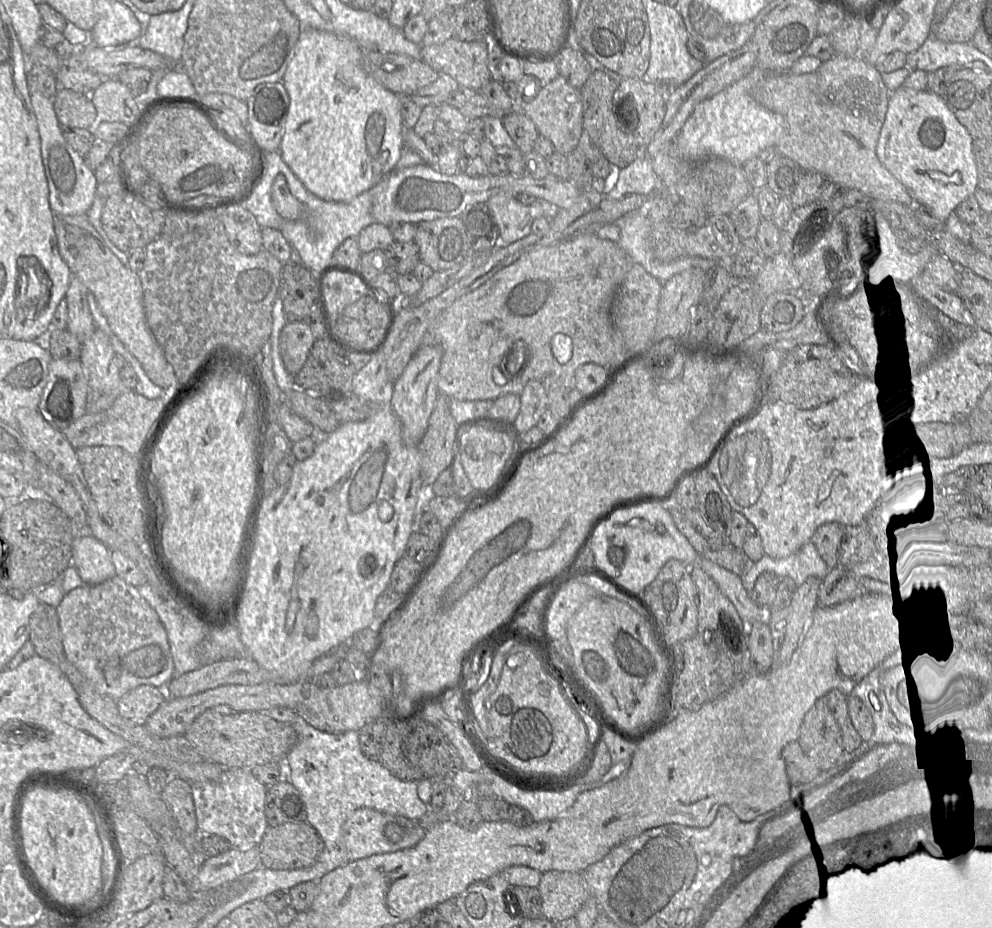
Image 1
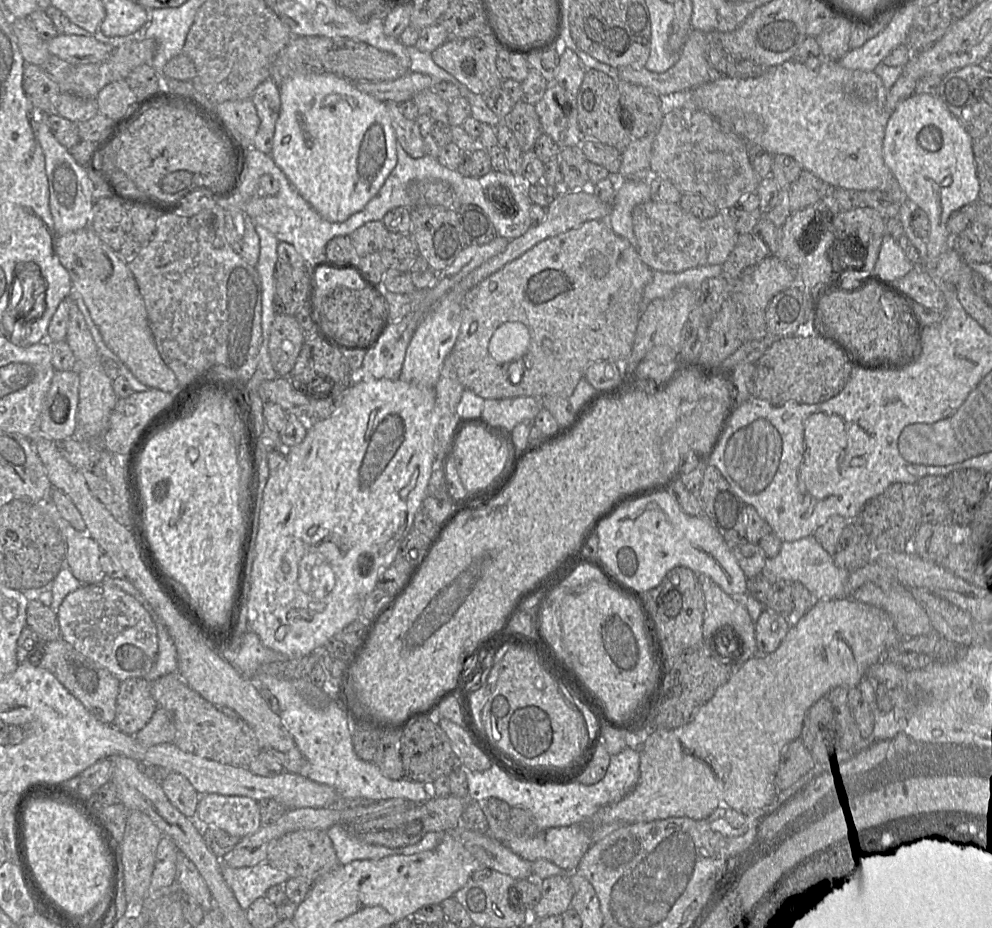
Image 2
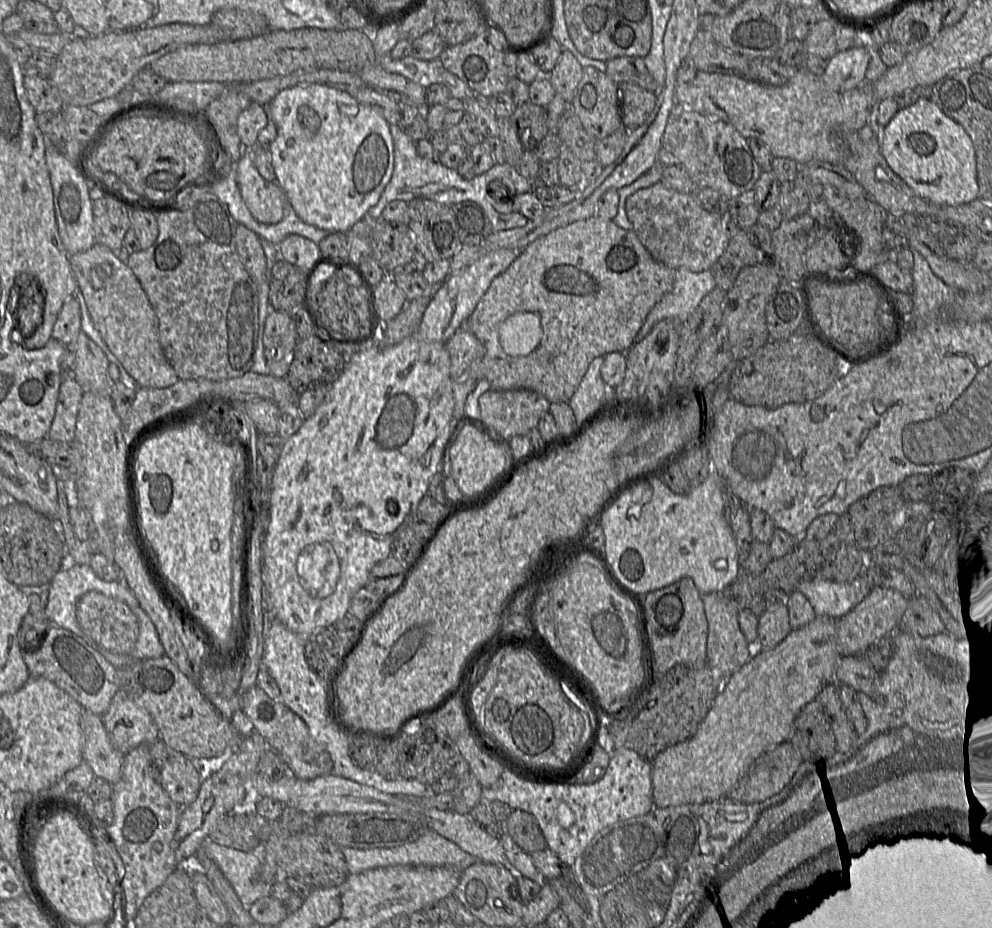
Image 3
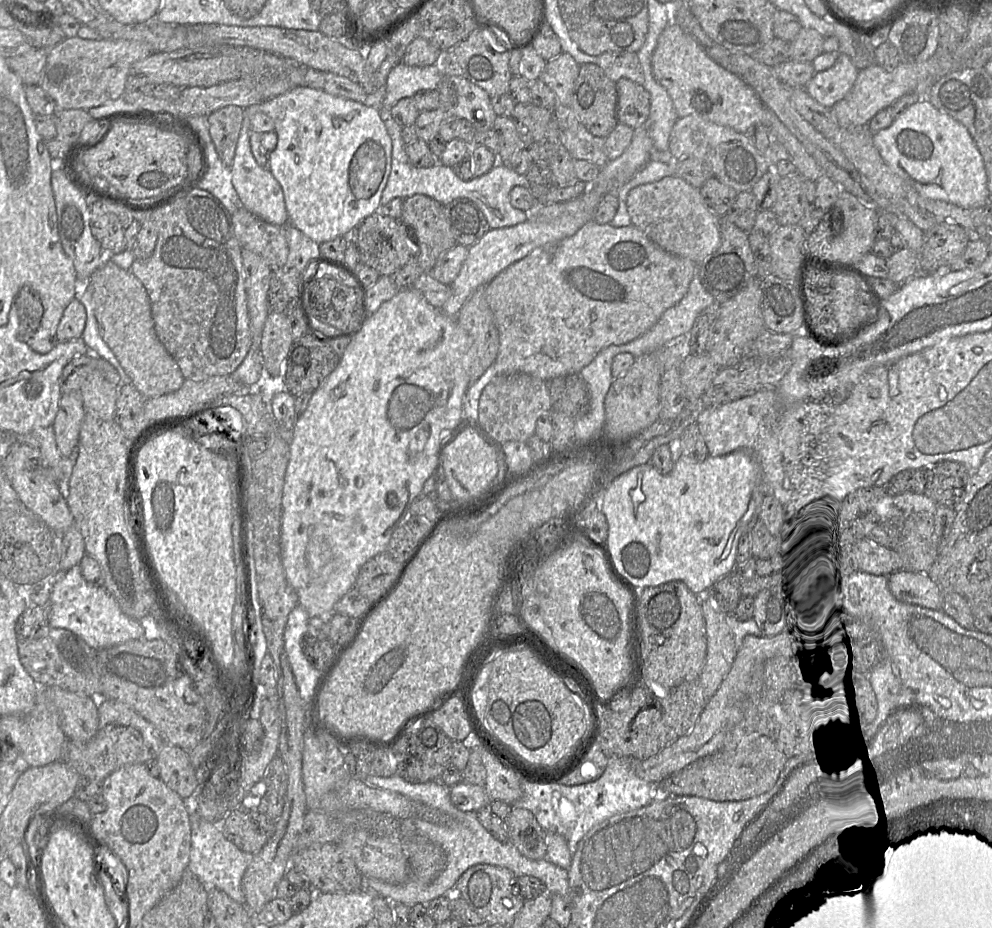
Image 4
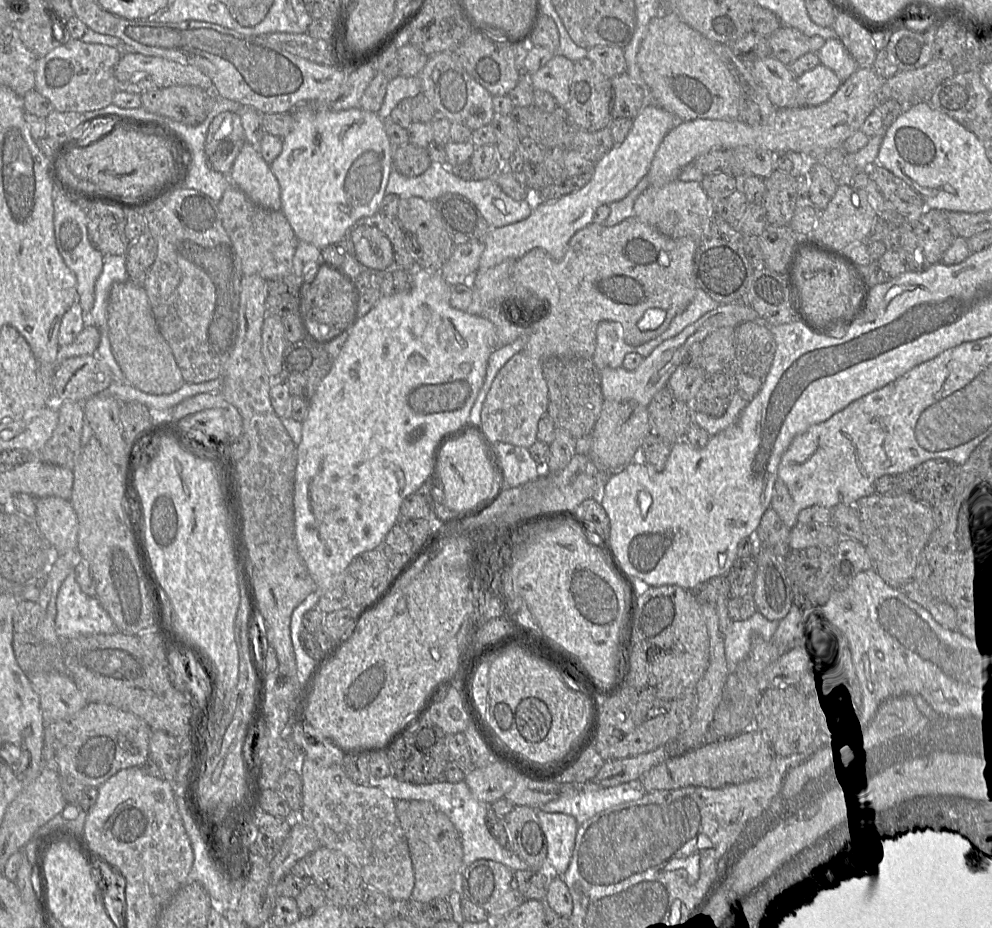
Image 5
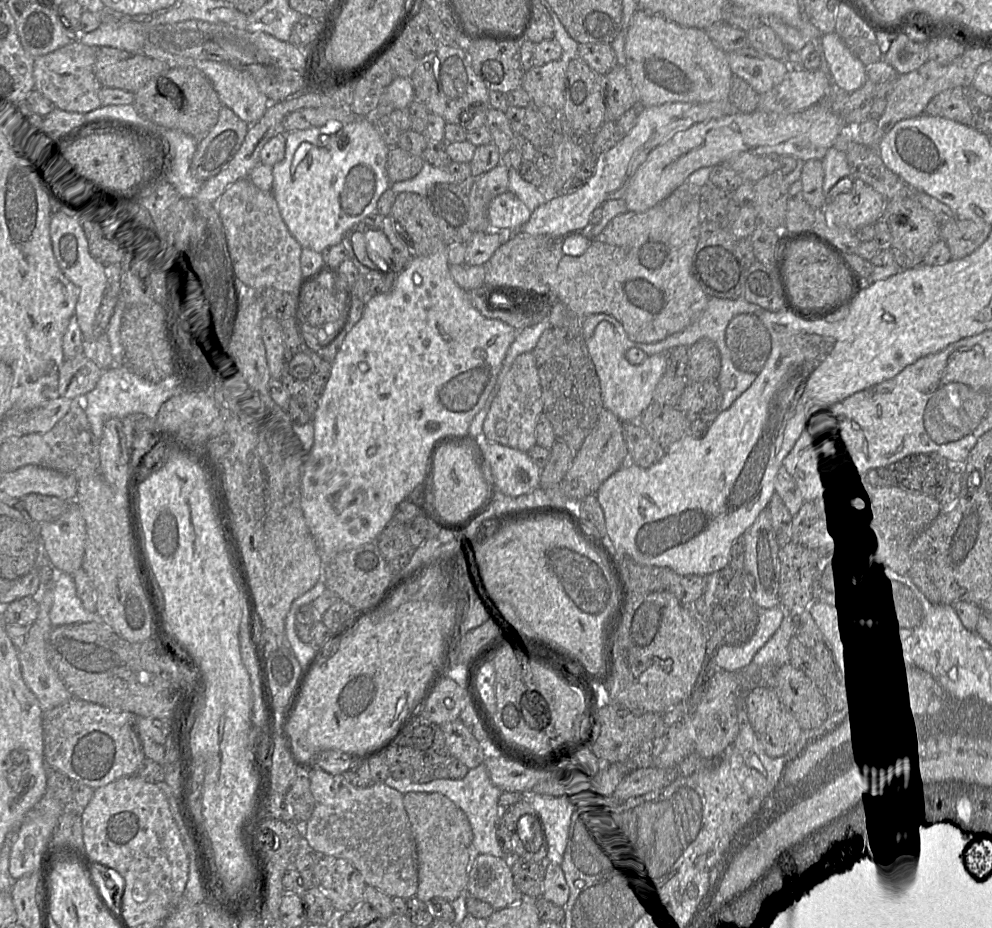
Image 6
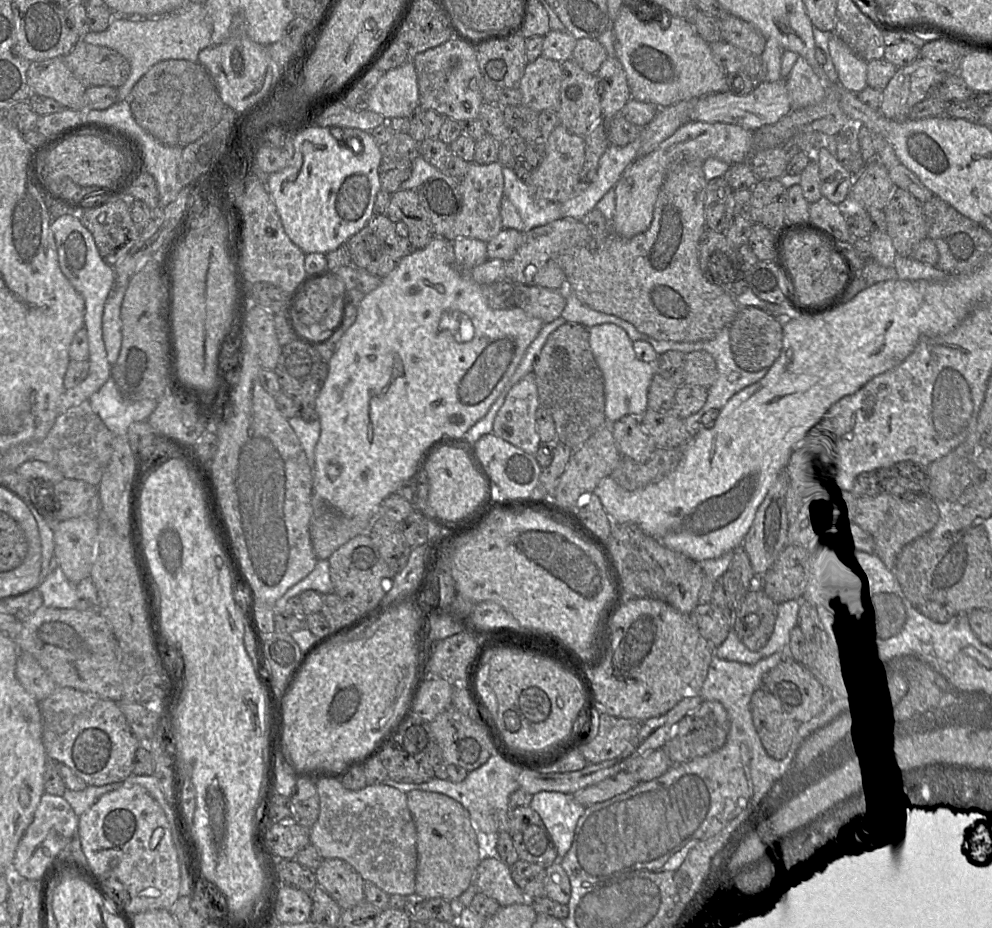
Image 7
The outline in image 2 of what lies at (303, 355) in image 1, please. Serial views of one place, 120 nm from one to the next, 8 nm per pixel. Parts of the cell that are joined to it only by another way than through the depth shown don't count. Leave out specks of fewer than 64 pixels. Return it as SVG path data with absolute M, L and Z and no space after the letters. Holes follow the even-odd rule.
M275 314L270 328L269 353L279 377L288 377L293 370L305 337L295 316Z

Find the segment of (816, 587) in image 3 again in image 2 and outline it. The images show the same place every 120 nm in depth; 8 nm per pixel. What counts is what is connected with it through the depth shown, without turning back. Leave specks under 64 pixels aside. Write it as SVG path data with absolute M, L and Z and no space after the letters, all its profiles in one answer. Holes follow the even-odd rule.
M813 536L794 542L783 542L779 553L775 557L766 559L760 574L771 583L799 582L806 587L815 601L846 597L844 585L849 572L838 567L833 557Z

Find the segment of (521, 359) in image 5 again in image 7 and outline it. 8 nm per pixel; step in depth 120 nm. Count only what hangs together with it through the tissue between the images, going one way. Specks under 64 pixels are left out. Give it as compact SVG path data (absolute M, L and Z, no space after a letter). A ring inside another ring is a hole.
M531 372L507 393L495 416L491 433L534 456L541 442L535 420L538 407L539 396Z

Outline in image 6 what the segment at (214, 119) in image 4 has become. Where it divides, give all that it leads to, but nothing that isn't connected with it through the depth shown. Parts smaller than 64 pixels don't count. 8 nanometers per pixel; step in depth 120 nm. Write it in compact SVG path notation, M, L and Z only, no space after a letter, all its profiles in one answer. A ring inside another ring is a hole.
M222 106L216 124L203 138L198 139L197 148L190 163L192 176L200 182L205 182L224 169L242 145L249 126L249 124L242 121L231 109Z

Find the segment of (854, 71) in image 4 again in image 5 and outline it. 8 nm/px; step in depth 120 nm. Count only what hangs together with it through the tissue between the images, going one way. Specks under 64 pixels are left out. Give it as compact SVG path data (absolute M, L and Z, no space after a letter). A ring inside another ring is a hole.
M822 64L797 77L796 82L799 107L814 107L827 102L842 84L838 76Z

